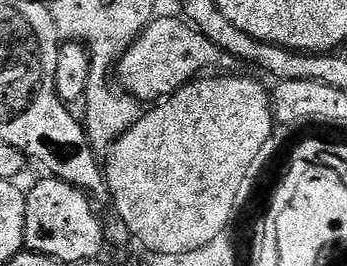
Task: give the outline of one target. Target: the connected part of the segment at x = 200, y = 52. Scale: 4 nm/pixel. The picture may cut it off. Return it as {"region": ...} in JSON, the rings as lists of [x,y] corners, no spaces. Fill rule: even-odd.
{"region":[[[160,18],[149,21],[148,26],[140,33],[131,47],[120,57],[120,63],[114,70],[115,80],[119,88],[127,93],[129,97],[136,98],[141,103],[156,103],[161,99],[177,93],[183,85],[189,81],[197,80],[201,75],[207,74],[220,61],[221,70],[228,71],[234,65],[234,58],[223,53],[206,37],[199,32],[188,21],[181,18]]]}

